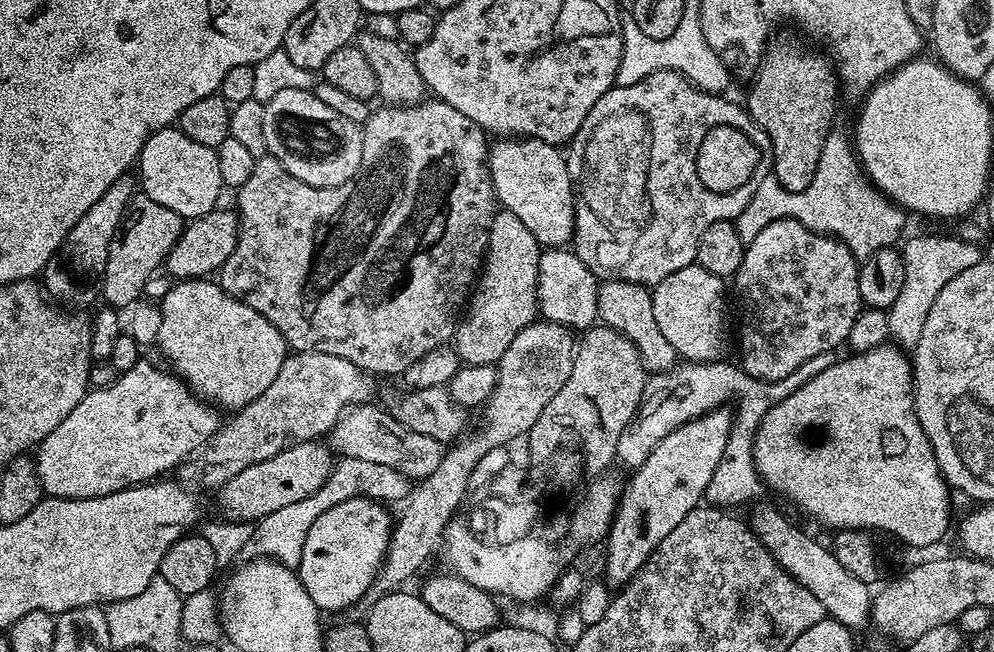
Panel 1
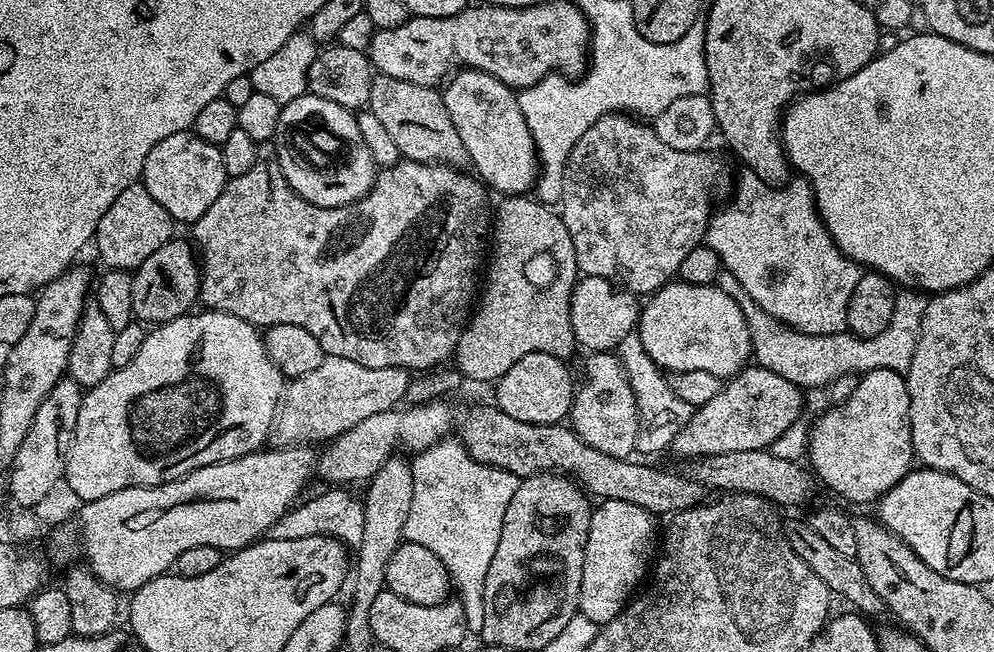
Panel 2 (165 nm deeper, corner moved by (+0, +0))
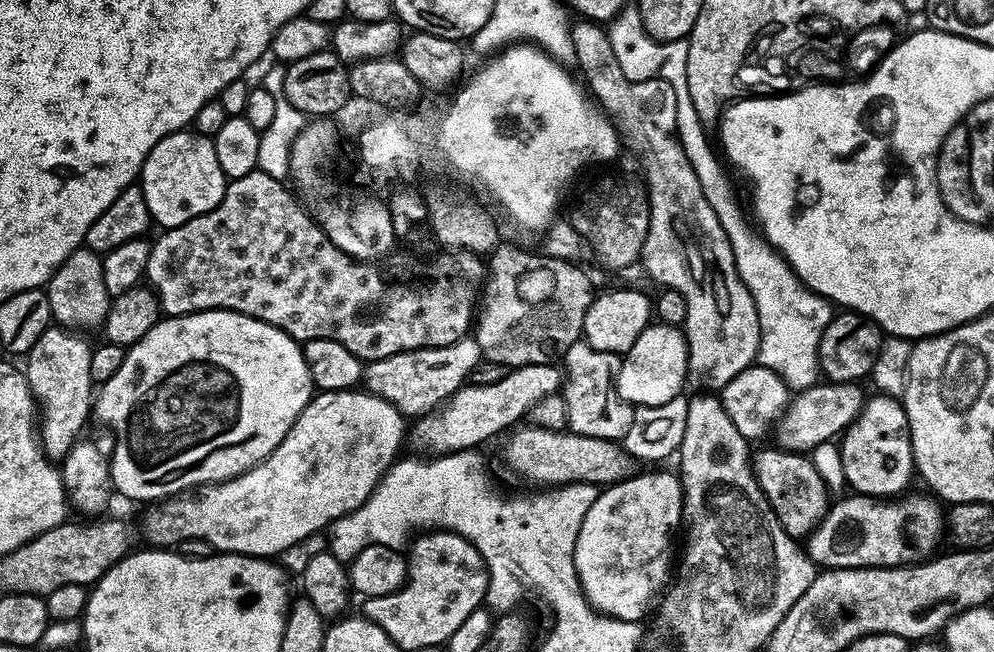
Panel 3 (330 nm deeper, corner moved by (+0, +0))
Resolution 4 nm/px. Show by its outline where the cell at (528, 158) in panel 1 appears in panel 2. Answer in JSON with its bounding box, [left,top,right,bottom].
[442,68,538,194]

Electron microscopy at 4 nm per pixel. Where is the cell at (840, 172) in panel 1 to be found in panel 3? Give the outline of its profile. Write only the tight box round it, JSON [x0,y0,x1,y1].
[606,6,833,389]

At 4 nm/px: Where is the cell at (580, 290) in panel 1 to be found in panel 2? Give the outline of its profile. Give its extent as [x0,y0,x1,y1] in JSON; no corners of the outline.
[570,275,641,353]

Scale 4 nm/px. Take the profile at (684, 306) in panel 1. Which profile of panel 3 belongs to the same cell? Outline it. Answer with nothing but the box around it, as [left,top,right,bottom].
[616,322,688,408]

